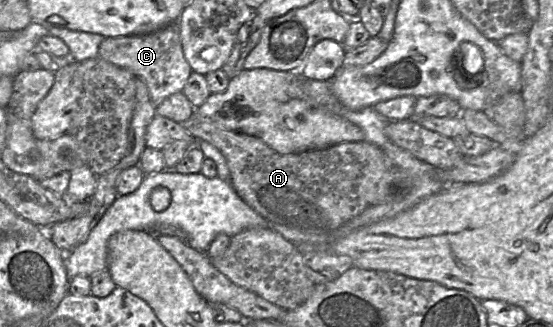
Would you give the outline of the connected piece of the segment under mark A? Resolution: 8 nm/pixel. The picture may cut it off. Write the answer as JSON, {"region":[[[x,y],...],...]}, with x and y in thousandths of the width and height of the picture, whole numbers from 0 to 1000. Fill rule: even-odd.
{"region":[[[354,333],[327,382],[354,431],[376,434],[398,459],[416,523],[418,569],[486,688],[503,688],[546,719],[595,725],[599,740],[599,716],[620,685],[671,630],[725,612],[745,575],[740,532],[716,508],[685,450],[662,431],[620,434],[590,453],[508,471],[465,419],[403,391],[363,355]]]}

